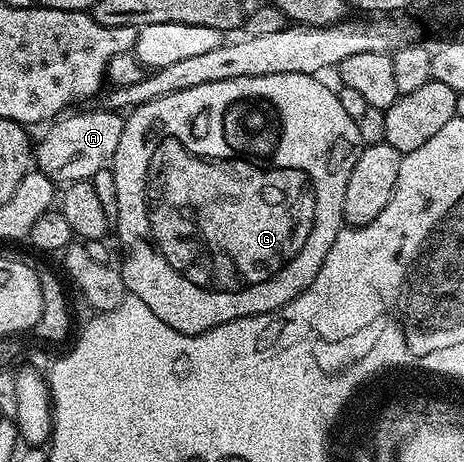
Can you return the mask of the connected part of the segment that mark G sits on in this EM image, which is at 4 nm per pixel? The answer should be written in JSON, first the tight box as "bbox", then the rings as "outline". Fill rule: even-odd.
{"bbox":[112,73,364,333],"outline":[[[308,73],[224,79],[224,83],[188,87],[188,91],[176,91],[176,95],[164,95],[160,99],[152,99],[152,103],[129,110],[122,123],[120,143],[112,162],[118,204],[116,233],[118,229],[118,241],[126,252],[120,272],[127,294],[144,299],[144,303],[148,303],[148,307],[152,307],[152,311],[168,323],[168,327],[181,333],[203,333],[232,319],[267,313],[296,299],[296,295],[300,295],[312,279],[316,279],[324,263],[324,255],[328,255],[336,235],[344,228],[344,187],[348,187],[348,175],[352,175],[352,167],[356,167],[356,159],[364,148],[357,121],[344,111],[337,92],[318,80],[322,79]]]}

